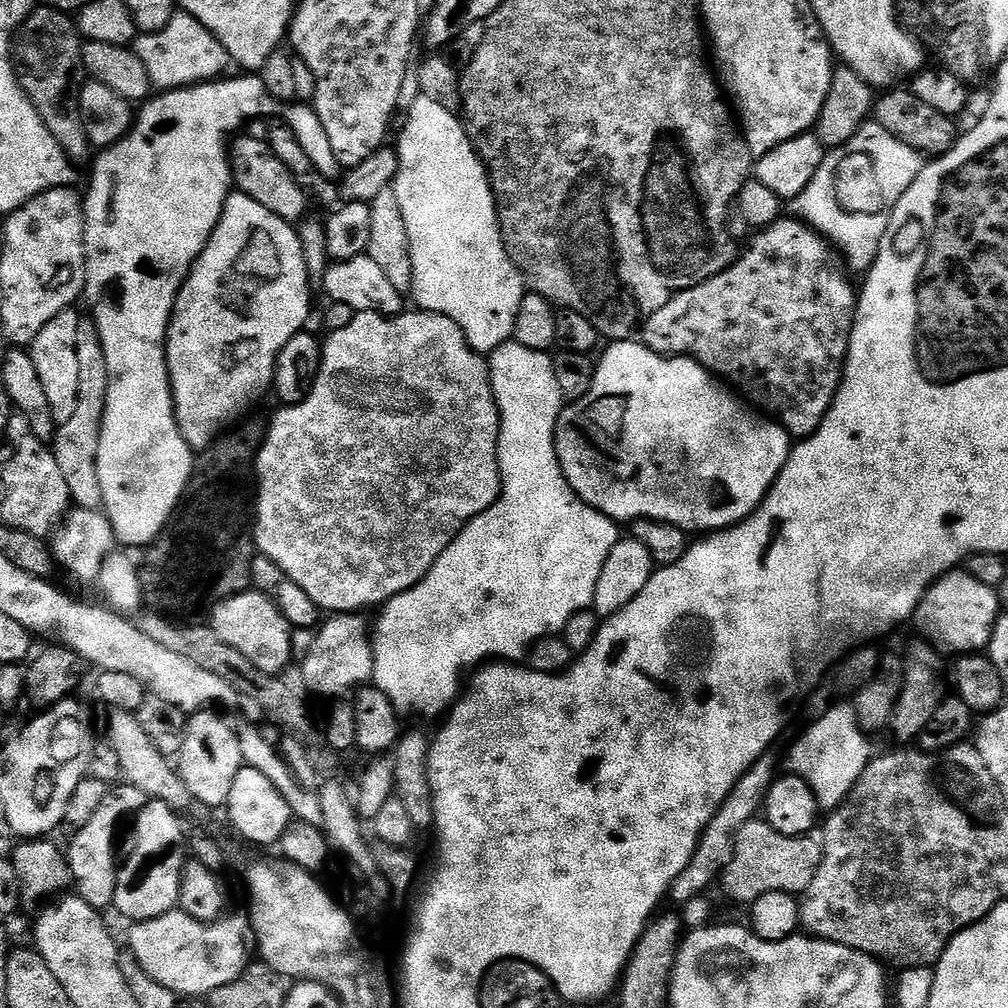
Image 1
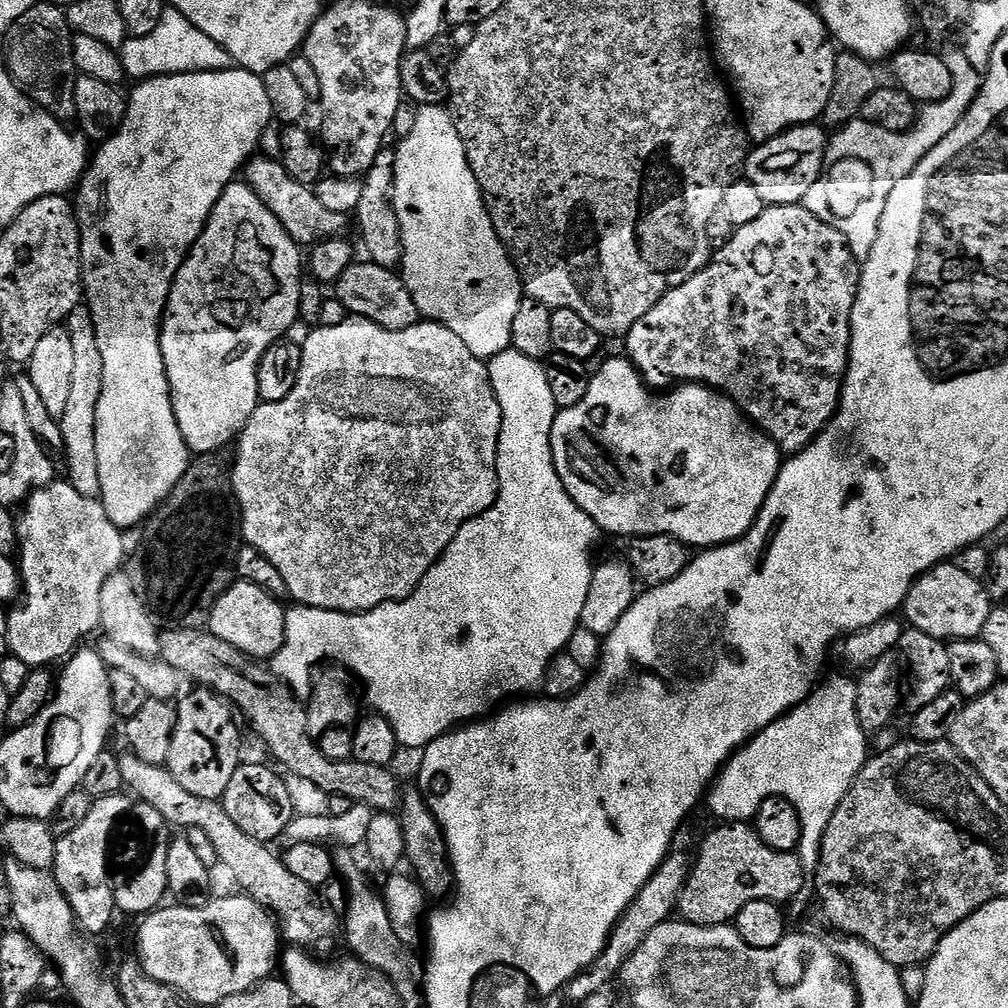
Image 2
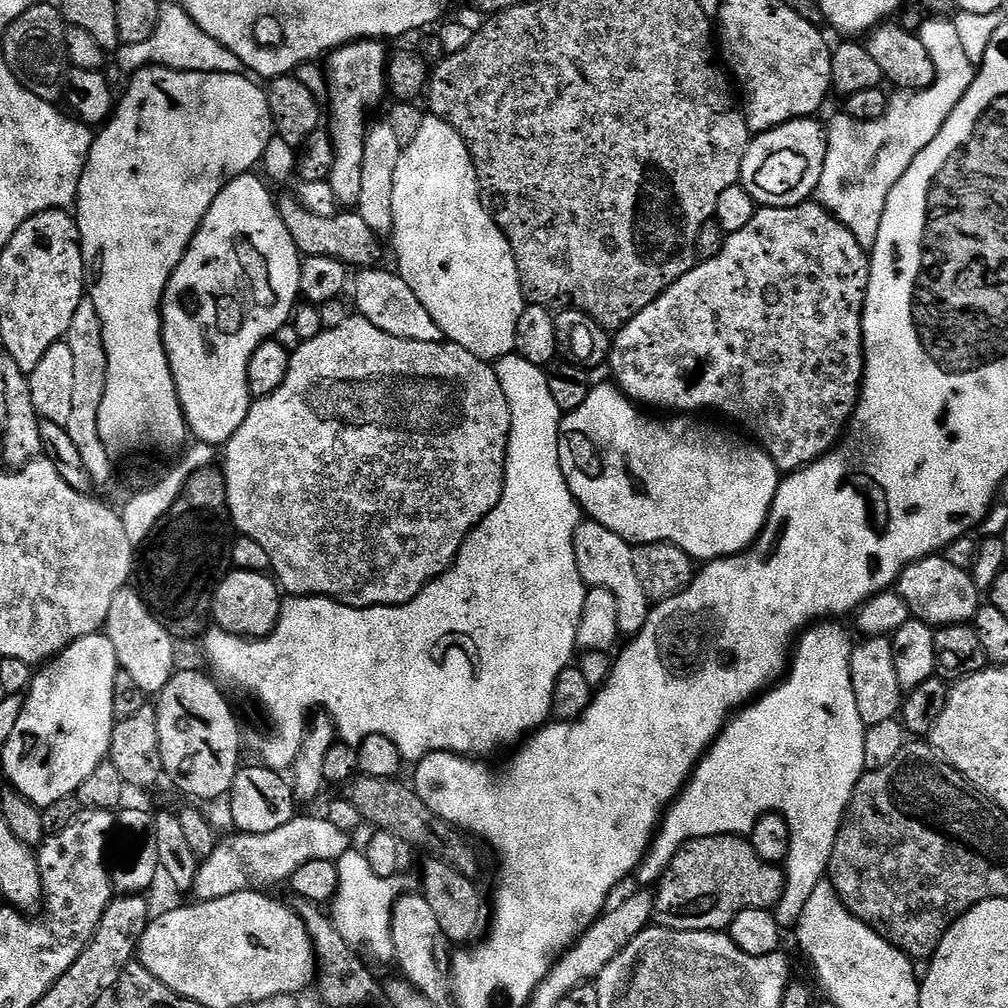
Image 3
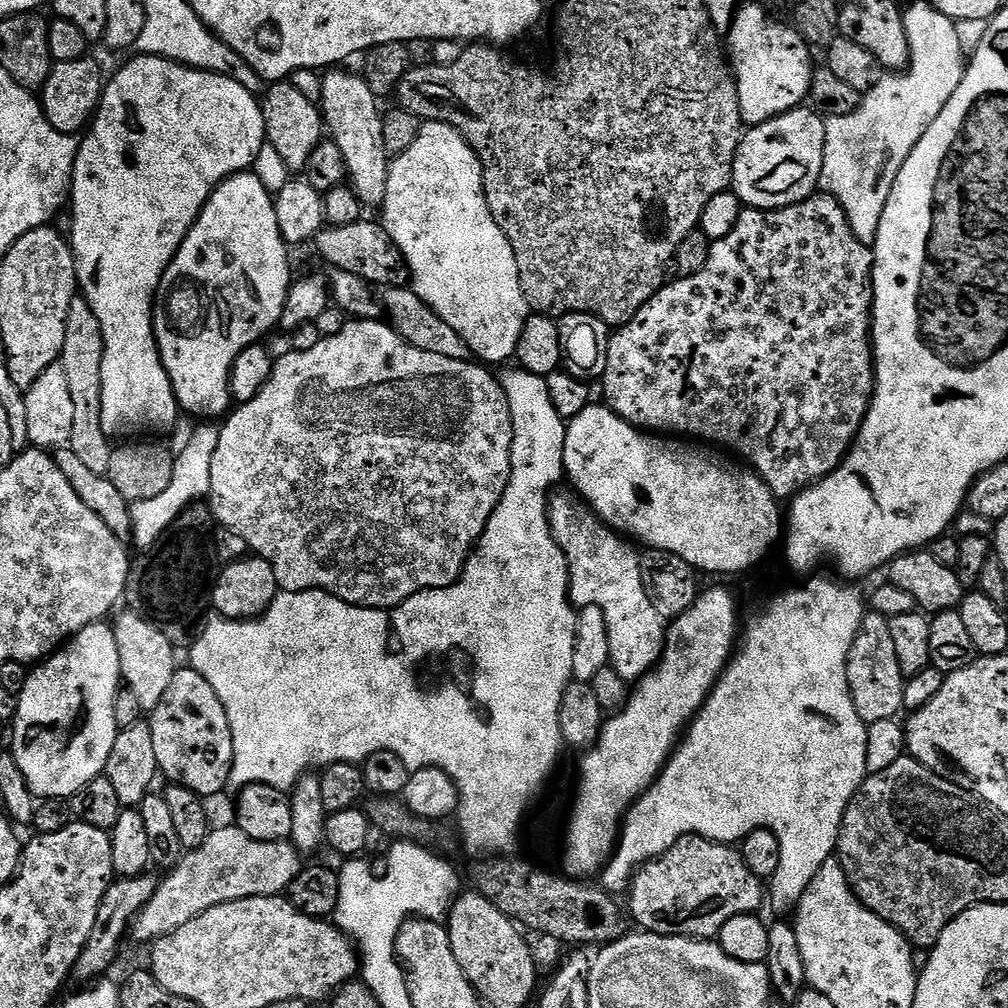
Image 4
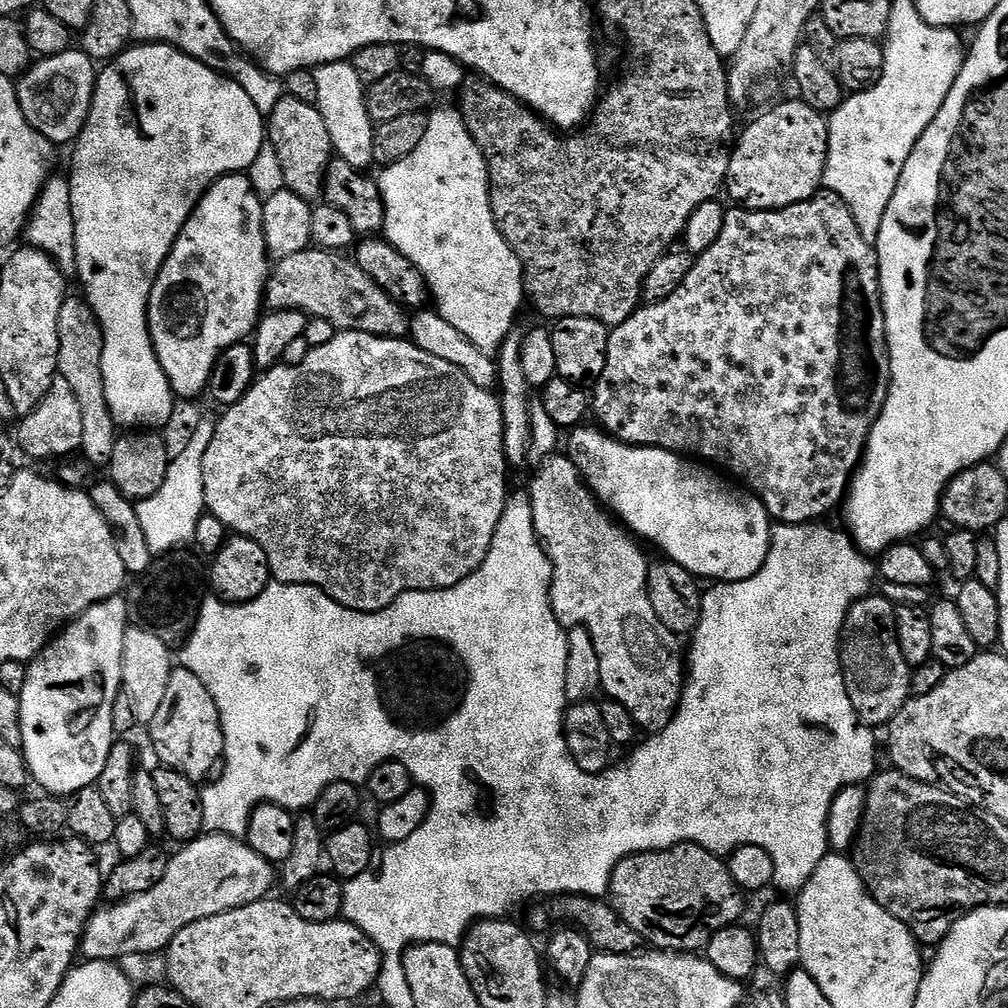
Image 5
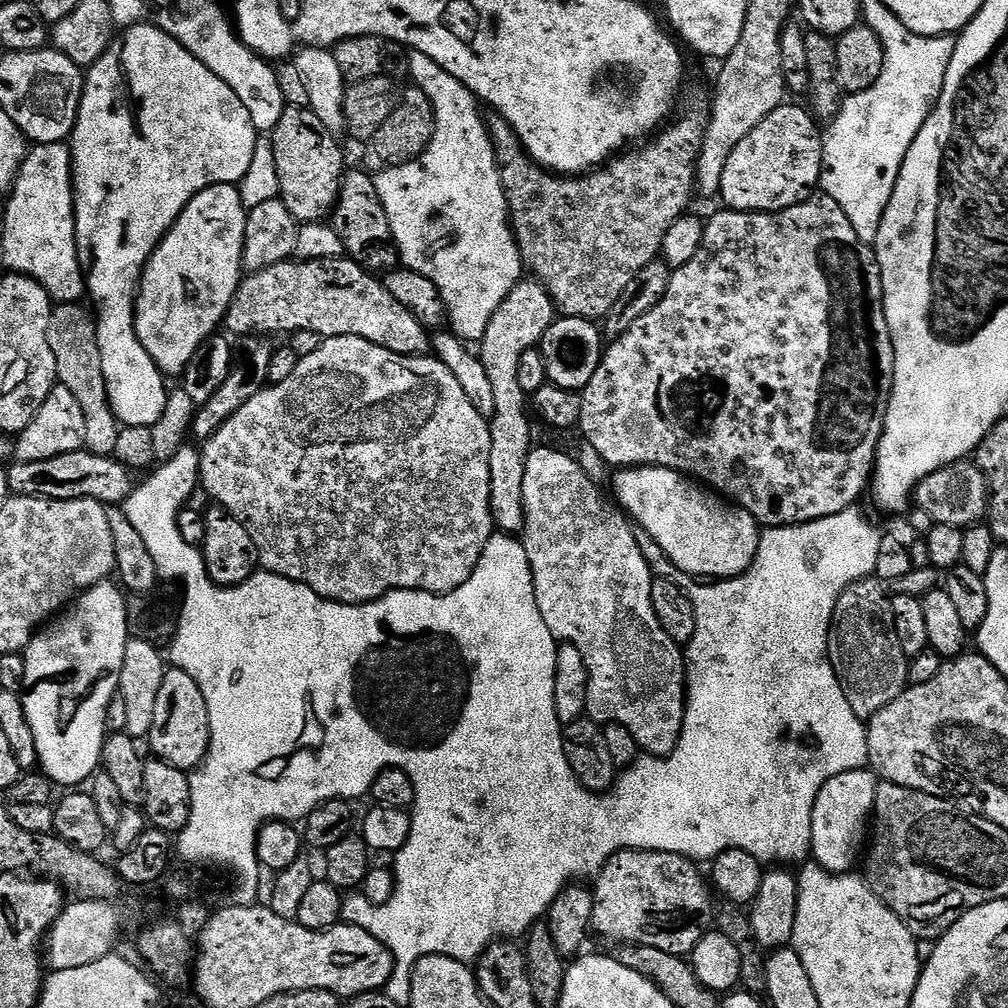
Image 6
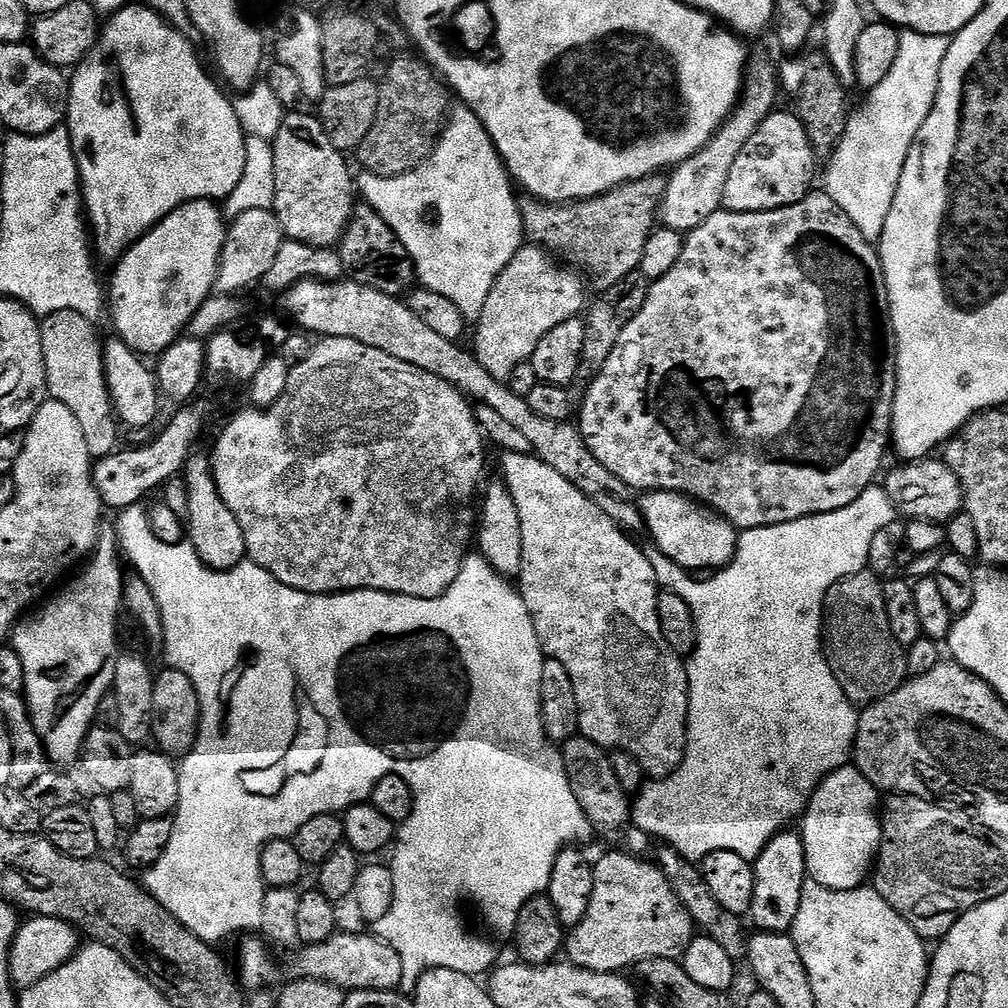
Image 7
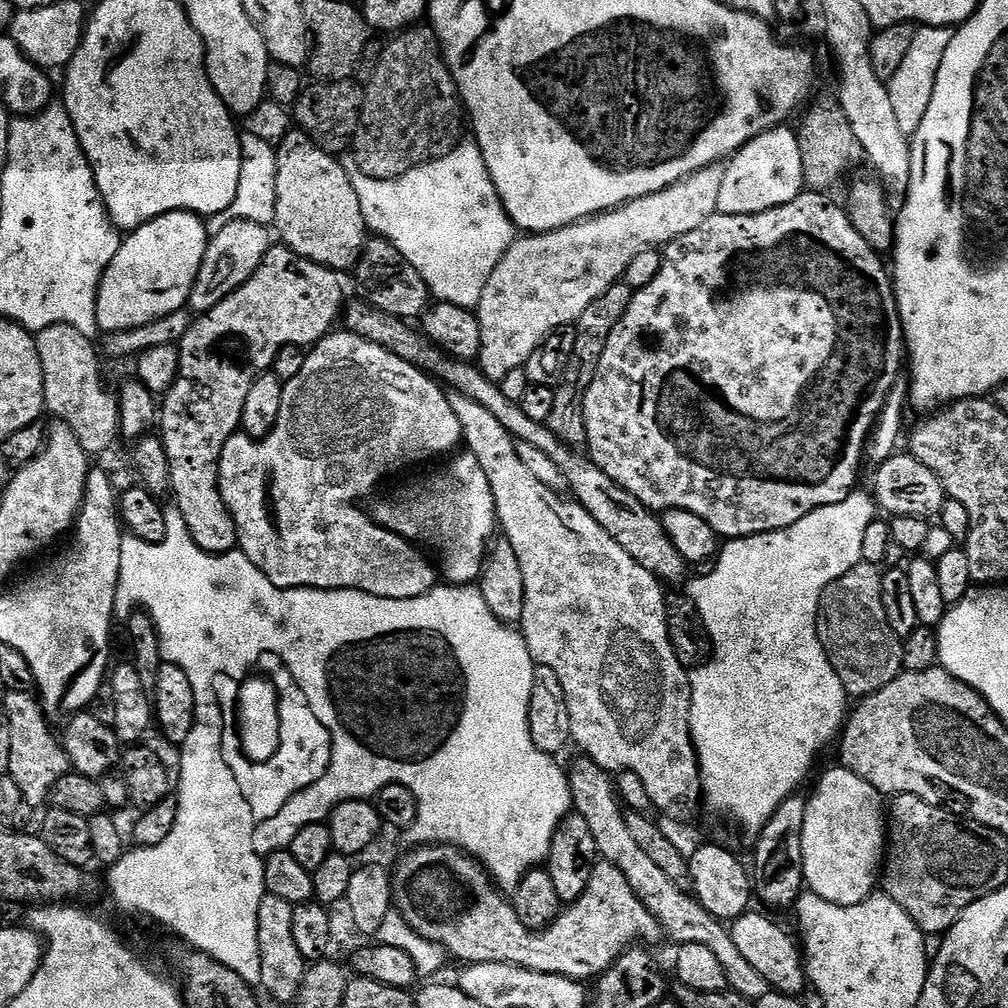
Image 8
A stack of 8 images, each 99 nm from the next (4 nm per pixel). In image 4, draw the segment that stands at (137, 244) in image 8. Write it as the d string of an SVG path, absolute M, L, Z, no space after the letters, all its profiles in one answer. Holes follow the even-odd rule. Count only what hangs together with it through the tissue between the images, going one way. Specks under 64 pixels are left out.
M252 170L237 172L235 176L229 176L220 183L212 196L206 202L206 206L200 211L200 216L194 222L194 226L186 234L182 246L174 254L170 266L162 274L162 282L158 286L152 306L152 329L156 335L156 345L160 351L160 360L164 363L166 374L172 383L172 389L176 395L176 403L185 413L196 418L223 417L229 411L228 404L233 403L232 391L228 385L228 379L232 373L232 364L238 358L242 350L246 350L251 344L259 344L265 338L264 335L273 327L279 325L282 318L282 310L286 306L288 289L292 286L294 273L292 264L288 261L289 245L284 243L282 230L278 230L278 214L276 213L276 201L273 193L269 192Z

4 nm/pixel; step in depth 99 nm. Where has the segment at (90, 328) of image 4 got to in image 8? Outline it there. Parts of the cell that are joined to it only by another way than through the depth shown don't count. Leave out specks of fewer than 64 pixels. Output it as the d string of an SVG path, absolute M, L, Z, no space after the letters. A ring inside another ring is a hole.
M55 324L35 333L38 358L44 375L44 407L55 419L74 432L82 450L89 454L104 452L120 431L120 406L115 395L108 393L104 376L100 373L98 348L74 326ZM96 347L96 348L95 348ZM96 352L97 356L96 357ZM100 359L100 360L99 360Z

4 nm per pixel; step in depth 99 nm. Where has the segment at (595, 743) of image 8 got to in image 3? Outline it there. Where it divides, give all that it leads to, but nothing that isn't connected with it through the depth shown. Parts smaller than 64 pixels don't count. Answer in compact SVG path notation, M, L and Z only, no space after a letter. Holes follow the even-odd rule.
M585 519L574 534L574 558L578 562L578 574L582 574L588 588L610 590L618 602L618 626L625 637L631 638L642 630L650 611L646 590L638 582L634 570L633 545L623 540L614 530L602 526L597 520Z

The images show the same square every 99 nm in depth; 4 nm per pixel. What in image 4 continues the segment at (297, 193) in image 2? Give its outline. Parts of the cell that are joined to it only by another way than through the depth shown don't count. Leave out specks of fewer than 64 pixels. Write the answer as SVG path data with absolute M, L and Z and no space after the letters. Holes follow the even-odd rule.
M362 218L350 226L337 228L325 226L316 235L314 247L317 254L328 263L331 269L357 275L371 286L380 284L381 289L402 288L409 283L408 263L404 260L402 250L390 238L383 223L376 221L375 224L368 218Z

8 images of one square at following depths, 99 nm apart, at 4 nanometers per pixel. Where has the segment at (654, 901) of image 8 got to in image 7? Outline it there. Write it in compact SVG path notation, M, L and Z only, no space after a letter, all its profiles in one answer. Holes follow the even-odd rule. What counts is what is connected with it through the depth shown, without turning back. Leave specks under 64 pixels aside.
M579 734L564 741L562 755L566 778L570 778L570 790L574 790L574 798L578 798L578 806L582 806L593 829L597 833L616 832L624 823L627 825L630 820L630 796L622 790L622 786L618 786L611 755Z

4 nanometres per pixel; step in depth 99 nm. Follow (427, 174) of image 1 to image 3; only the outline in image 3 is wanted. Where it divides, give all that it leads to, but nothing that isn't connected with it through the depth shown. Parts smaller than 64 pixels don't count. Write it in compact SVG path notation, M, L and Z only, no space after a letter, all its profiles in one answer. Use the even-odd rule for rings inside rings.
M425 115L422 130L418 130L418 134L406 145L398 158L398 166L394 170L394 226L392 227L392 236L394 241L396 240L396 260L400 263L398 274L406 282L406 286L410 286L410 290L414 290L418 302L422 302L422 306L426 306L430 318L434 318L434 322L438 322L438 326L444 331L445 341L462 346L462 350L470 350L470 354L474 354L479 360L489 362L501 360L504 356L515 353L514 330L518 330L518 318L524 313L526 307L518 266L514 262L510 242L504 237L502 230L496 225L494 218L484 206L484 197L480 195L480 181L476 179L476 167L472 165L472 156L468 152L466 142L456 133L452 124L447 124L438 116Z

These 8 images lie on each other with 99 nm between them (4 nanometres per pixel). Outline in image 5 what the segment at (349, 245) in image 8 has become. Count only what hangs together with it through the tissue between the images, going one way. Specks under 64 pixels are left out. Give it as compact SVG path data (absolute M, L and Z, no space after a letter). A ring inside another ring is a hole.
M285 94L278 106L274 106L272 113L266 117L266 140L278 154L285 178L284 187L301 196L303 200L315 201L323 193L324 171L334 155L330 130L326 130L326 122L322 122L322 114L316 105Z

